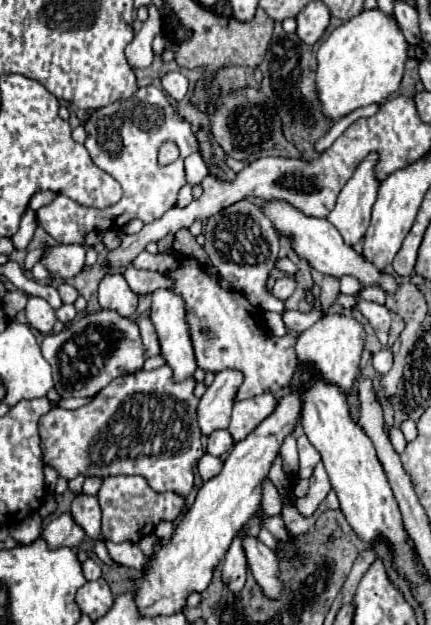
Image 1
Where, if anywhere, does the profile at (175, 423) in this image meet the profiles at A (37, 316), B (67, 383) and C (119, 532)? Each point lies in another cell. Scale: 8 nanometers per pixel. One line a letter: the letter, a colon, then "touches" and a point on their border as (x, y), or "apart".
A: apart
B: touches (114, 379)
C: touches (147, 483)

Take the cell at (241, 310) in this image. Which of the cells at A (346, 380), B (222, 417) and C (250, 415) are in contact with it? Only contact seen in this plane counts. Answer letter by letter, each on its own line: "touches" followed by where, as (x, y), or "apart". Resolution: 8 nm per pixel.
A: touches (296, 353)
B: touches (241, 380)
C: touches (253, 396)

